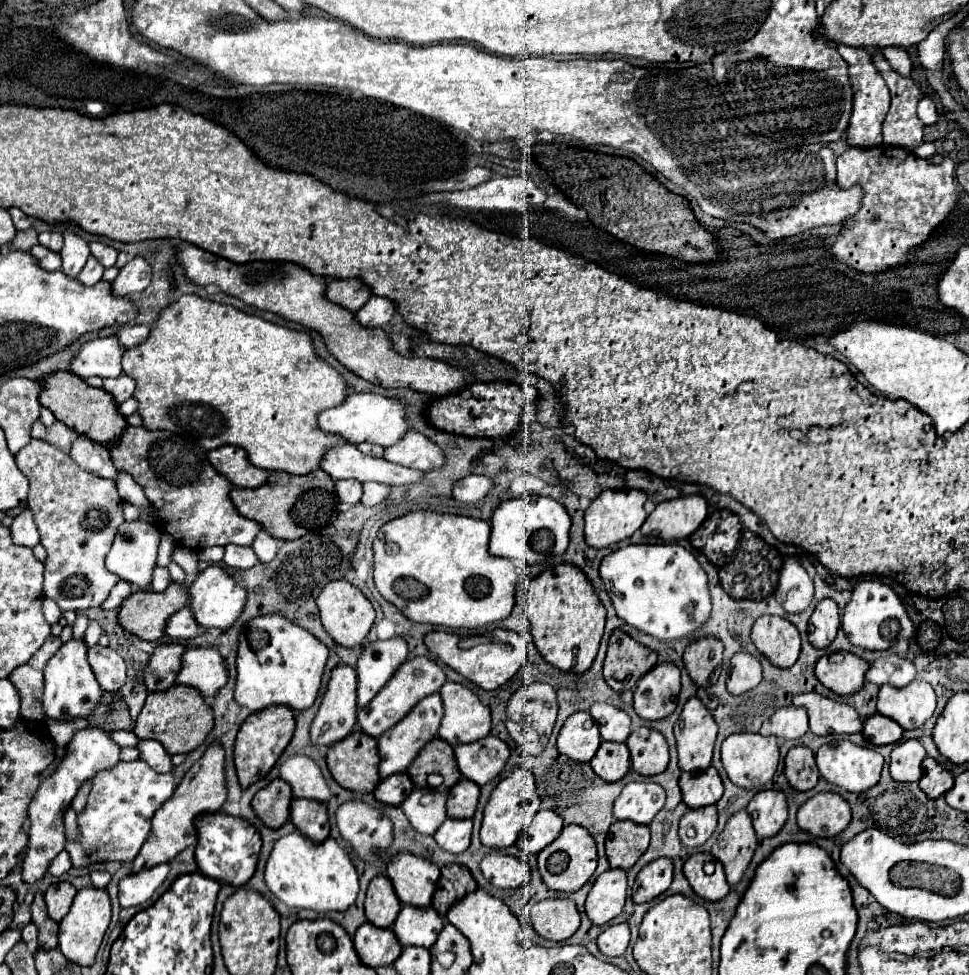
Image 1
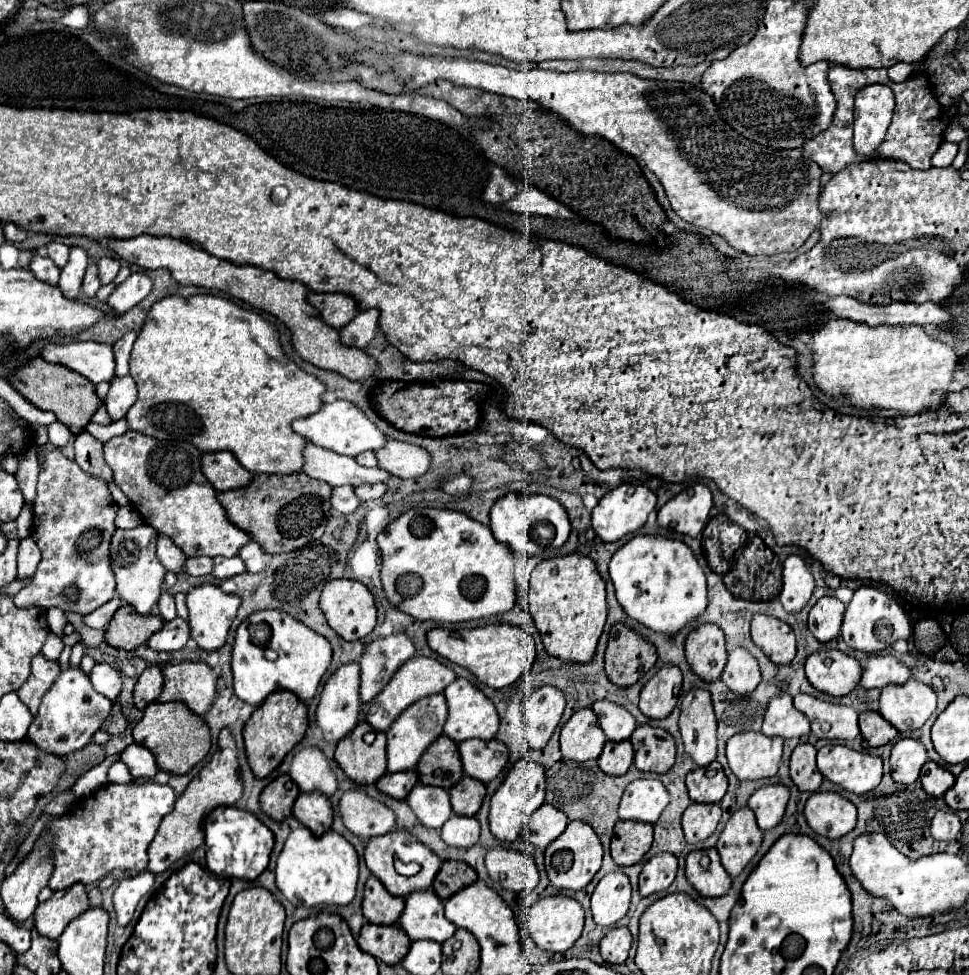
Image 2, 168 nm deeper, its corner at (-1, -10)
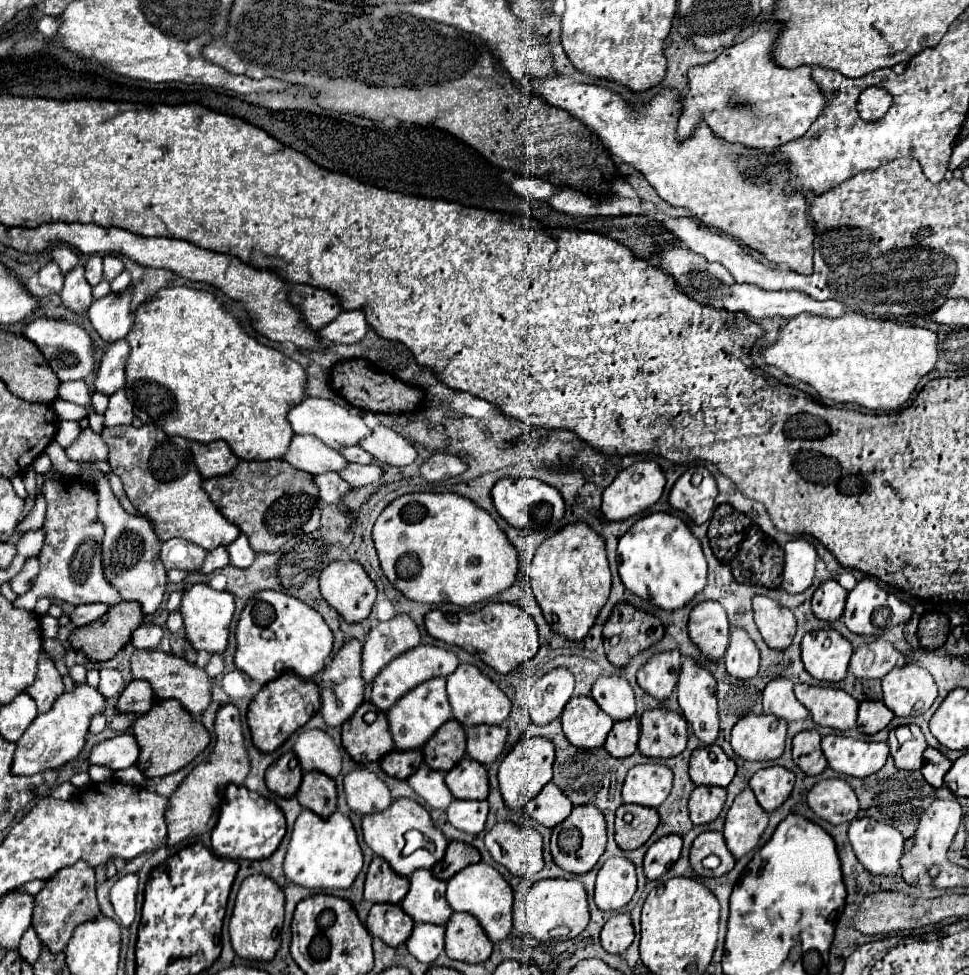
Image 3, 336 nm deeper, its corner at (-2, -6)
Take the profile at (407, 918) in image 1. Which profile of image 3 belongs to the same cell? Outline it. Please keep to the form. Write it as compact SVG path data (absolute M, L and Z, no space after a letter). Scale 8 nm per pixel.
M418 869L410 877L410 891L402 901L402 909L416 923L446 925L450 921L452 909L446 899L446 883L438 881L432 871Z

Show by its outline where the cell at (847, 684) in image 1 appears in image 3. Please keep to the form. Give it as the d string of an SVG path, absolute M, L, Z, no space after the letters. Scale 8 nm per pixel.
M820 629L802 639L802 663L818 681L842 681L854 649L834 629Z

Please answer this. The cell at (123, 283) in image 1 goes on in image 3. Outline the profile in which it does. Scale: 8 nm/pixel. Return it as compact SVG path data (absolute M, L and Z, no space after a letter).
M128 287L122 293L108 293L106 297L96 299L90 305L88 319L106 343L124 339L126 333L130 331L134 323L130 301L132 301L132 287Z

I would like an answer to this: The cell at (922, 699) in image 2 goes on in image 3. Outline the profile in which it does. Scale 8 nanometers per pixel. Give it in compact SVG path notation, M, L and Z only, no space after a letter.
M914 663L890 671L882 679L882 691L884 705L898 717L924 715L936 699L934 677Z

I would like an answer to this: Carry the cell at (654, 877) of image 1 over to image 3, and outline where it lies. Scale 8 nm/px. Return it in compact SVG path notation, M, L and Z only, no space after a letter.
M666 835L658 839L644 857L644 875L648 879L658 879L668 871L668 865L674 865L680 857L682 837L680 835Z

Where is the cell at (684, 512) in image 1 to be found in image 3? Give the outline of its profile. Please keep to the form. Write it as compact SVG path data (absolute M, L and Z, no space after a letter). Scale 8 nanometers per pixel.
M704 467L698 469L700 475L702 475L702 481L698 485L692 485L692 475L694 475L694 469L688 469L672 487L670 495L668 495L668 503L686 513L696 525L702 525L706 523L712 513L714 513L714 499L718 495L718 489L716 489L716 481L714 477L710 475L710 471L706 471Z

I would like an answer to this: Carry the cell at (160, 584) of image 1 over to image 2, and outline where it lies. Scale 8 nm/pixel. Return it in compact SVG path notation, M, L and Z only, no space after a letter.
M163 591L161 597L159 597L159 609L161 609L161 617L163 617L165 621L175 619L177 615L175 615L175 601L173 601L173 595L169 595L167 591Z

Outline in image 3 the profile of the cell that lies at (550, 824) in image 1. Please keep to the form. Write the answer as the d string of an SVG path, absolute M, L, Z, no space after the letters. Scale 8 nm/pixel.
M548 783L526 807L526 811L530 813L532 819L536 819L540 825L554 829L558 823L562 823L570 811L572 811L572 803L570 799L554 785Z

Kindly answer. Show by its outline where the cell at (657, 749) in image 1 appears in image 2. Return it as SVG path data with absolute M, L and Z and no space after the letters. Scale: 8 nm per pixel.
M641 725L633 731L631 743L635 749L635 767L651 773L665 773L675 763L677 747L669 731L661 727Z

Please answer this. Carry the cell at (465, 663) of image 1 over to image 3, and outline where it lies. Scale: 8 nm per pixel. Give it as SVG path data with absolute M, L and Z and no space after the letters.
M490 603L474 613L456 613L456 615L430 611L426 615L426 631L438 641L450 639L446 643L460 645L468 653L478 655L488 667L492 667L502 675L518 669L524 661L534 657L538 651L536 623L526 611L510 603Z

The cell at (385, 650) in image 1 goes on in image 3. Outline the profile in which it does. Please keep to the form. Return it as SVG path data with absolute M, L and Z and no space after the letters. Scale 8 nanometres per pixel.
M406 615L378 623L366 637L362 651L362 677L372 683L376 675L398 655L420 645L418 627Z

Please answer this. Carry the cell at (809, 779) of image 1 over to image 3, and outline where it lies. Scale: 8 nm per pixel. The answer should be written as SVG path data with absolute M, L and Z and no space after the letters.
M802 731L794 737L792 759L810 777L820 775L826 769L826 757L820 749L820 735L816 731Z

